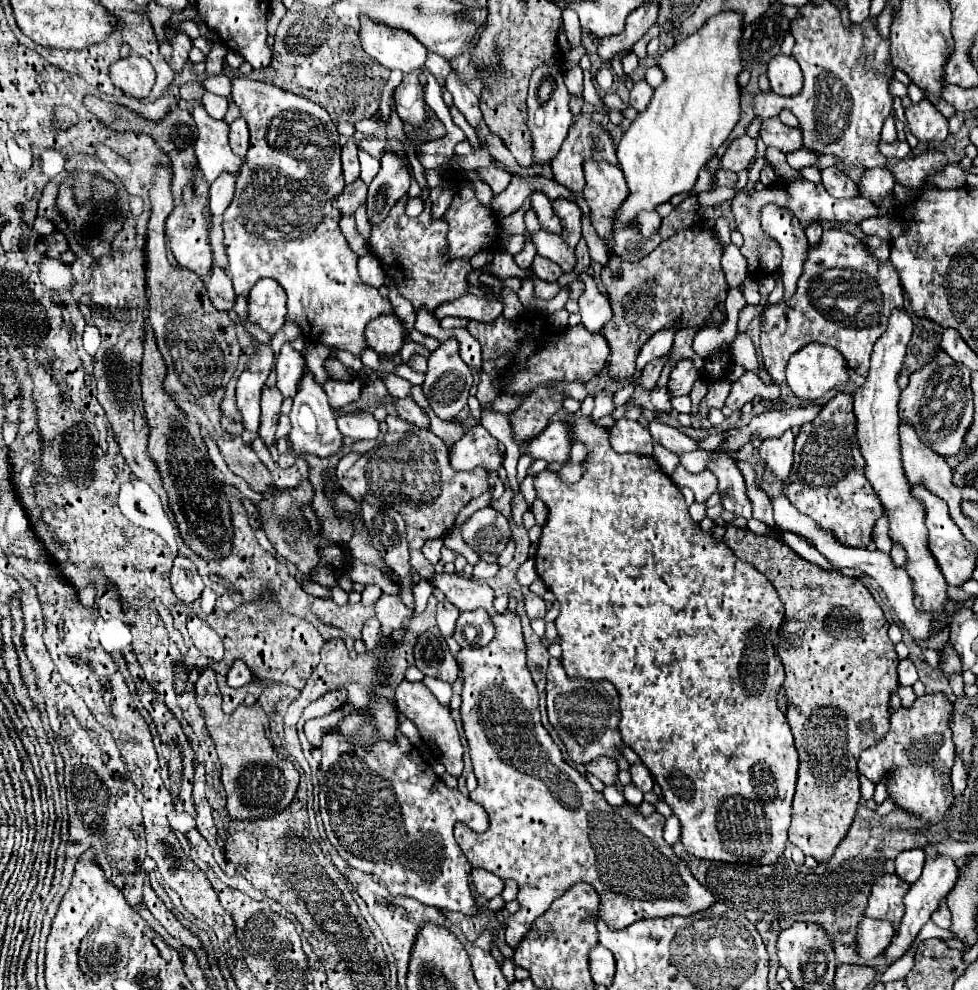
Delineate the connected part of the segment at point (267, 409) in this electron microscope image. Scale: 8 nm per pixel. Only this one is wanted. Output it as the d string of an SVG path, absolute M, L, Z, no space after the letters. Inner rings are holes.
M263 388L263 398L261 398L261 426L259 426L259 438L265 440L267 448L271 448L273 460L277 460L279 452L273 448L273 436L277 430L277 418L279 418L279 408L281 408L283 396L277 388Z

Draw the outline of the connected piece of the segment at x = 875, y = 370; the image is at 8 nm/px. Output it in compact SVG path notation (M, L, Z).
M895 308L889 316L889 326L885 334L877 340L873 354L871 354L871 370L867 376L867 382L853 394L855 398L855 416L857 416L857 438L859 448L865 458L865 474L875 492L879 494L879 500L883 508L889 512L889 534L891 540L901 544L907 550L907 572L915 582L915 606L919 610L933 610L941 612L943 602L947 600L947 582L943 580L943 574L931 556L927 548L927 528L923 522L923 504L917 502L911 496L911 484L905 478L903 462L899 454L899 386L897 376L903 366L905 350L913 334L913 320L905 312L905 308Z

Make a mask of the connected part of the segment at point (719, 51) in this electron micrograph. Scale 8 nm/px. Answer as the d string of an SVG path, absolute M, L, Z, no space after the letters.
M721 12L711 16L703 28L691 34L687 40L679 42L675 48L661 54L657 66L665 72L665 82L655 90L653 100L645 112L637 116L631 128L621 136L616 149L619 166L629 186L629 196L619 206L615 214L615 226L633 228L639 232L635 222L637 214L643 210L655 210L659 204L665 204L677 194L691 192L693 184L697 182L699 170L717 154L719 146L731 134L737 118L739 118L739 84L737 74L743 70L741 54L739 54L739 40L741 40L741 16L737 12Z

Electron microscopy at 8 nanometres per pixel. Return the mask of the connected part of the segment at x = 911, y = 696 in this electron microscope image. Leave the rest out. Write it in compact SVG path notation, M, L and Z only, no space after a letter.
M899 686L897 694L899 694L901 702L903 702L903 708L911 708L911 706L913 706L913 702L917 700L917 696L915 696L913 688L909 688L909 686Z

